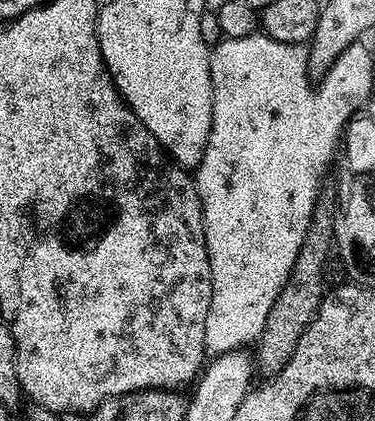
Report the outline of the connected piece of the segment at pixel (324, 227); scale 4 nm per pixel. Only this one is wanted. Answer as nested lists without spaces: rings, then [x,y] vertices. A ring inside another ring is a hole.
[[[319,206],[314,210],[310,220],[310,229],[304,238],[304,246],[300,246],[300,254],[296,258],[294,268],[290,269],[290,278],[282,287],[282,293],[276,298],[272,310],[268,312],[268,322],[264,322],[264,330],[258,335],[256,349],[256,368],[263,377],[272,378],[292,358],[292,350],[296,350],[296,342],[304,334],[304,330],[314,321],[318,305],[324,295],[322,288],[322,271],[326,268],[326,255],[332,252],[334,235],[333,207]]]

